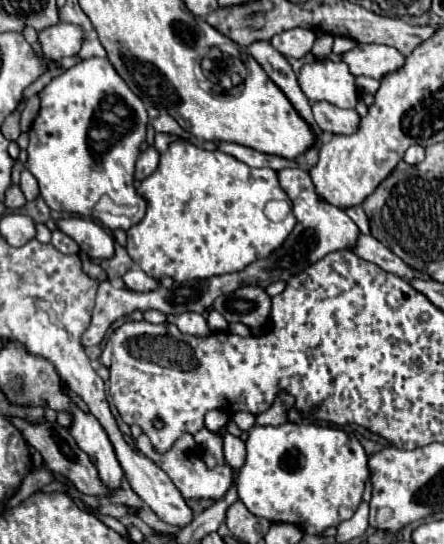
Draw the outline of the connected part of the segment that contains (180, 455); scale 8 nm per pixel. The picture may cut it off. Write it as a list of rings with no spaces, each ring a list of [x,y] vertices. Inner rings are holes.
[[[142,433],[138,439],[136,439],[136,449],[142,451],[146,457],[150,457],[170,479],[172,483],[178,487],[178,491],[182,493],[184,499],[212,499],[212,501],[220,501],[228,489],[236,483],[236,471],[228,465],[216,465],[216,467],[208,467],[200,455],[200,449],[194,441],[192,435],[182,435],[176,443],[174,443],[174,449],[170,449],[170,453],[156,453],[150,445],[150,439]]]

